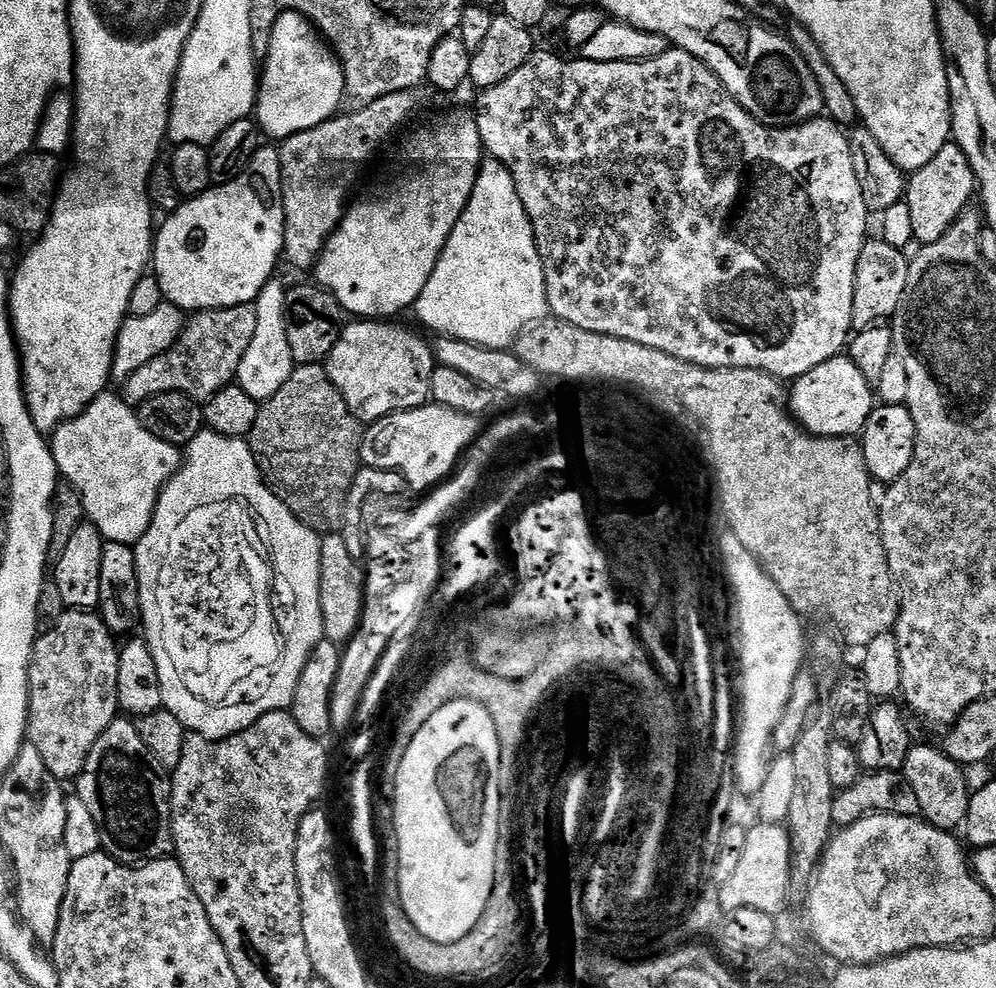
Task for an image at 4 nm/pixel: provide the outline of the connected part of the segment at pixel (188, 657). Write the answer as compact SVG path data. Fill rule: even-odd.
M201 430L191 442L186 446L186 451L182 456L180 469L172 475L170 482L165 485L160 492L160 497L156 503L156 509L152 514L146 534L142 534L140 541L134 546L136 554L136 577L138 578L138 586L140 587L140 620L142 628L144 624L143 639L147 646L154 646L156 650L164 650L164 681L160 684L170 684L170 688L182 690L196 698L198 702L202 702L204 706L210 708L232 708L232 716L226 722L220 722L218 728L206 726L206 722L210 718L206 718L206 714L190 714L188 710L176 710L180 706L176 706L176 702L165 702L163 707L167 712L172 714L178 720L183 728L189 733L204 736L208 740L225 740L235 734L241 732L254 723L258 718L262 718L268 712L279 712L287 709L292 703L292 695L298 684L298 678L302 674L302 670L310 654L319 646L320 641L324 639L324 627L322 626L322 608L320 606L320 570L322 568L322 550L320 549L321 533L314 531L310 526L306 526L294 513L290 510L290 506L286 506L286 502L282 502L274 493L268 489L268 483L264 481L264 475L260 473L260 467L256 464L254 454L250 450L247 439L239 440L238 438L230 438L223 436L217 432L209 432ZM232 499L245 500L252 507L252 512L256 515L256 520L260 523L260 528L264 531L264 544L268 547L268 556L272 559L272 572L268 569L268 564L264 561L262 553L256 549L256 544L252 541L252 516L248 512L232 512ZM260 622L276 622L277 628L266 632L266 634L280 634L282 646L238 646L240 638L244 634L252 634L252 624L260 624ZM270 682L276 684L276 700L272 700L270 690Z

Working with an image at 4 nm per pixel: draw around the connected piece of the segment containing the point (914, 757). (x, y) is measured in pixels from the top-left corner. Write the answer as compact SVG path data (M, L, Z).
M916 742L913 743L910 754L906 754L902 774L918 797L920 816L943 832L955 833L963 825L968 813L973 789L968 788L968 776L964 772L967 771L954 763L940 746L931 748L928 744Z

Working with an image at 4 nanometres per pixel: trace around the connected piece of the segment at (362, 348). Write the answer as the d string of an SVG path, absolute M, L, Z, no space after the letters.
M356 318L345 323L338 342L334 350L330 350L326 361L330 382L338 390L338 394L342 394L350 414L354 414L354 418L364 426L393 416L395 412L423 408L430 400L428 390L434 367L433 349L418 333L396 323L400 322L385 322L380 318Z

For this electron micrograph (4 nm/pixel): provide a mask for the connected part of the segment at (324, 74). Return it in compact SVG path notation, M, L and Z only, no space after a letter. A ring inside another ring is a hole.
M297 12L282 13L282 15L278 18L278 22L274 22L274 30L270 34L270 42L268 43L268 53L266 54L266 58L262 61L262 71L258 76L254 119L256 123L260 125L261 133L263 133L267 139L269 136L270 139L276 140L272 142L283 142L290 139L294 134L305 132L319 124L325 124L325 122L331 120L333 116L337 115L337 113L341 111L344 103L344 65L341 64L339 56L332 51L328 41L324 39L321 32L319 32L319 30L317 30L315 26L305 18L305 16L298 14Z

